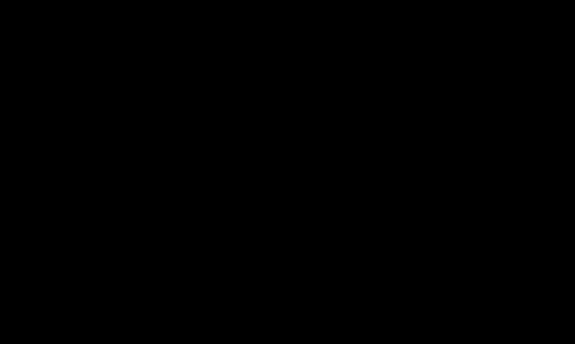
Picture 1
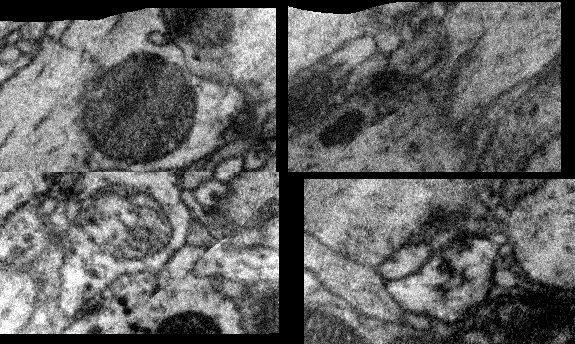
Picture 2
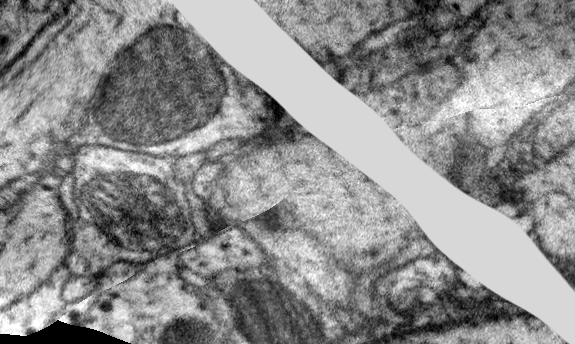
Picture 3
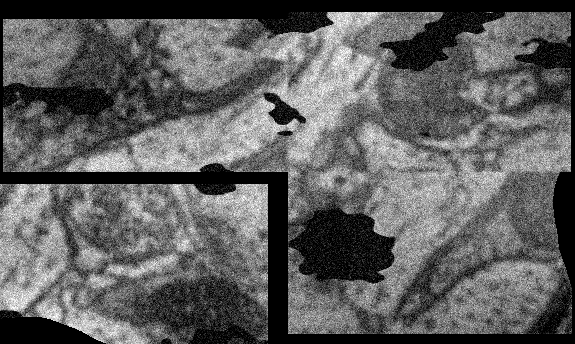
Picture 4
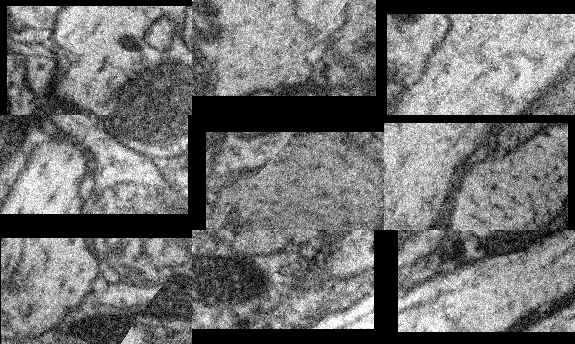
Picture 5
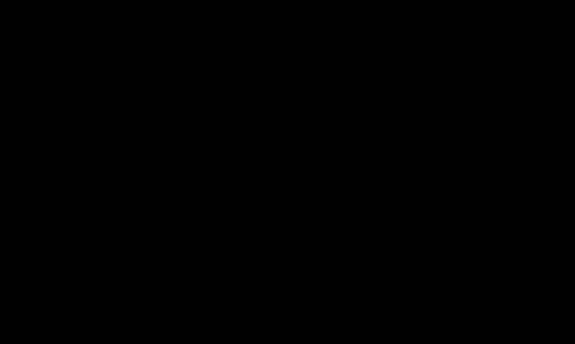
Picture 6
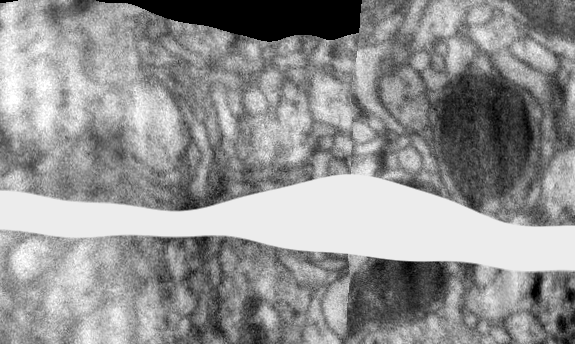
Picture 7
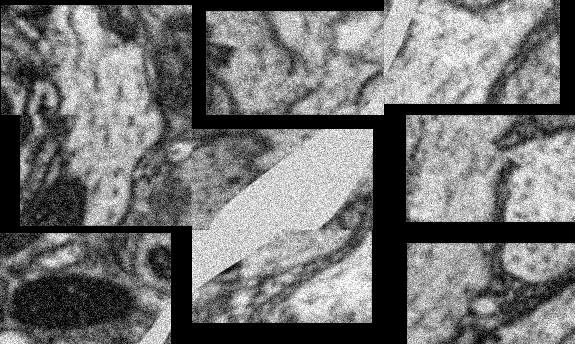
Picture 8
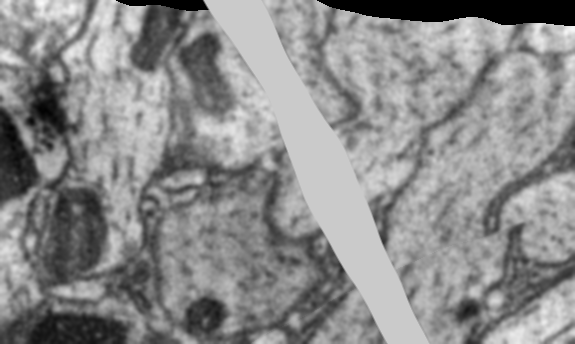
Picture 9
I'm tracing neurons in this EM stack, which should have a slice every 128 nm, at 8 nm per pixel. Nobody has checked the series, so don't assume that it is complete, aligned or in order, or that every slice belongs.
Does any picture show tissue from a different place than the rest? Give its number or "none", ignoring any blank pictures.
7

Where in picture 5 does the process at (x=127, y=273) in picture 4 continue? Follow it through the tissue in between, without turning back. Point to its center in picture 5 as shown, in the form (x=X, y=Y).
(x=124, y=296)

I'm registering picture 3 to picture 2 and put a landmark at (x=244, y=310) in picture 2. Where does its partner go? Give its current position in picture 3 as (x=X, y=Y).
(x=248, y=312)

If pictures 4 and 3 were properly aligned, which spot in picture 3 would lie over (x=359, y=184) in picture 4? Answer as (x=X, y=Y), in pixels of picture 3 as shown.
(x=442, y=48)

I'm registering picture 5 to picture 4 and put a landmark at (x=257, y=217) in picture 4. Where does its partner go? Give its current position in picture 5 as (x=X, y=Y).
(x=313, y=226)

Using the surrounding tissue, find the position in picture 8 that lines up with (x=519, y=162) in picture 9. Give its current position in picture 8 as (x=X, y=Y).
(x=482, y=124)

